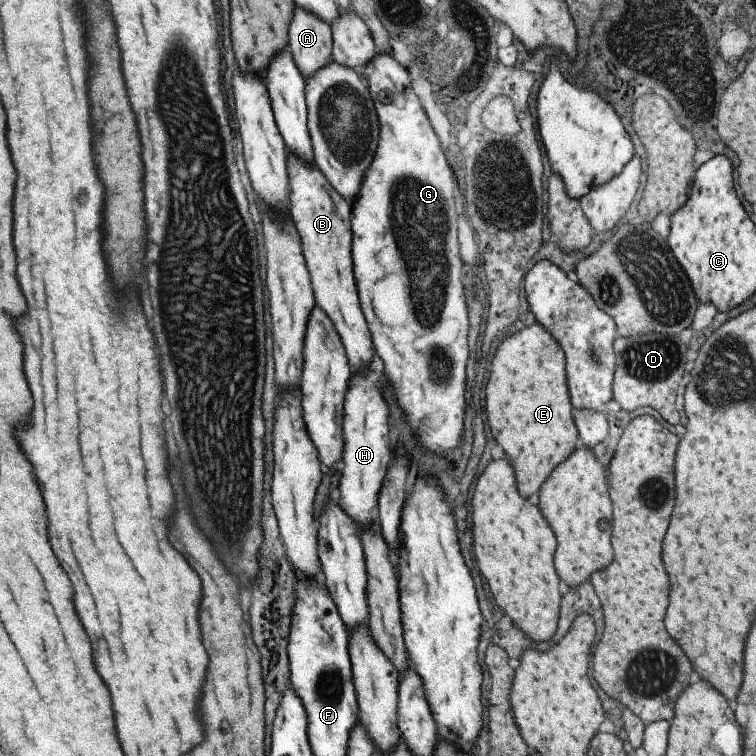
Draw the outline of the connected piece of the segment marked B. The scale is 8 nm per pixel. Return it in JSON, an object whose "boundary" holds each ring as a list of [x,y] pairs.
{"boundary":[[[287,151],[285,168],[289,180],[288,214],[301,242],[301,252],[309,274],[314,304],[317,304],[323,310],[323,314],[331,320],[343,344],[350,370],[352,372],[365,370],[371,362],[373,346],[359,306],[352,271],[350,204],[335,192],[335,188],[325,180],[325,176],[312,162],[303,162]]]}

